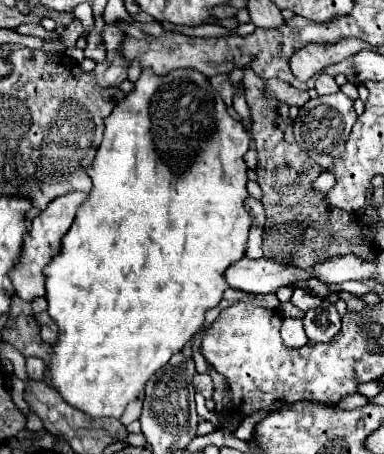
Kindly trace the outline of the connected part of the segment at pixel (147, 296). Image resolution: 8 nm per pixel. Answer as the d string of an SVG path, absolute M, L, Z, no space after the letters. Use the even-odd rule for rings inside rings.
M143 70L135 88L125 96L121 104L115 106L113 114L105 118L103 142L97 148L93 164L87 168L89 178L93 180L93 190L87 200L79 206L73 226L63 238L61 252L45 266L45 284L47 284L47 302L49 316L59 326L59 340L53 346L53 356L49 364L49 374L53 378L53 388L59 390L63 400L91 418L121 418L125 406L145 390L147 380L163 368L173 354L177 354L193 336L199 332L205 310L217 306L223 298L223 292L229 288L225 280L225 270L233 262L245 256L247 234L251 226L251 214L247 214L245 200L247 192L247 166L243 162L245 152L249 150L251 136L245 132L243 124L233 120L227 114L227 108L211 86L209 78L197 70L173 70L167 76L157 76L151 70Z

